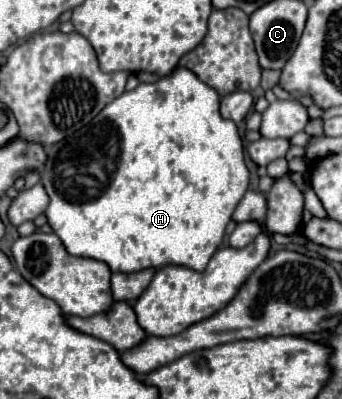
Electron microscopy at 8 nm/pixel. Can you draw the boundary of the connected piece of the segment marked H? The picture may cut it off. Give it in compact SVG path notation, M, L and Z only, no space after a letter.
M176 68L174 76L164 76L154 84L140 84L132 92L124 92L114 102L110 102L88 126L78 130L74 136L44 148L48 158L40 172L42 174L40 184L44 186L44 190L50 196L50 204L44 214L48 218L48 224L54 230L54 234L62 240L66 252L72 256L84 256L84 258L94 258L94 260L106 262L112 272L122 272L122 274L138 272L138 270L146 270L146 268L158 270L164 266L186 266L186 268L202 272L208 266L212 254L222 244L226 224L230 222L232 212L236 210L238 202L244 198L244 192L248 190L248 168L244 164L244 150L242 150L242 140L240 140L238 128L234 122L224 120L220 116L218 104L220 104L220 96L216 94L216 90L212 90L210 86L200 82L194 72L190 72L186 68Z

